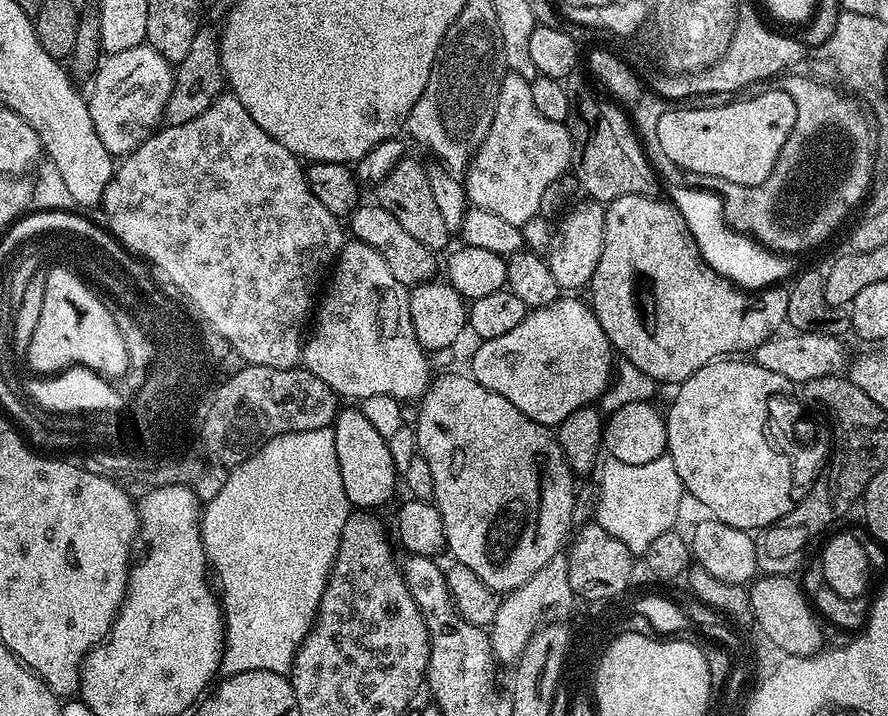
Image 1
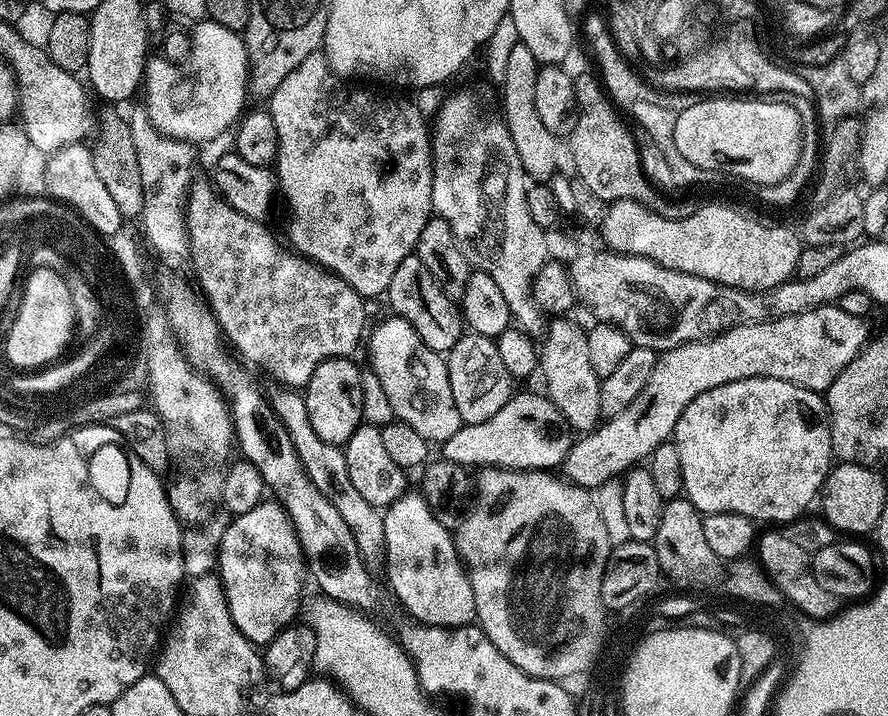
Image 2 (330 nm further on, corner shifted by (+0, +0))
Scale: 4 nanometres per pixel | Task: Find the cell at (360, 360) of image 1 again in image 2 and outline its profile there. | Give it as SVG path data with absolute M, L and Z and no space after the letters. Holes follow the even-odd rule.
M392 314L389 320L384 320L376 329L369 331L366 336L366 348L368 344L368 360L370 370L382 382L382 390L386 390L386 398L390 398L390 406L394 406L395 419L401 420L406 426L414 426L422 438L430 442L443 442L450 438L462 427L462 421L458 414L458 406L454 406L454 390L450 390L450 378L448 377L448 365L441 353L430 350L422 338L418 338L418 330L410 326L402 317Z

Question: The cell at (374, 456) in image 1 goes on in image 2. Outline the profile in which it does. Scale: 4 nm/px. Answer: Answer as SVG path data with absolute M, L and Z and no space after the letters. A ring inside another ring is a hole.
M347 356L330 358L310 374L310 382L304 385L302 395L306 402L306 414L310 414L310 426L314 426L314 434L327 444L345 445L348 439L358 430L364 419L362 414L362 368L355 364L355 359Z

